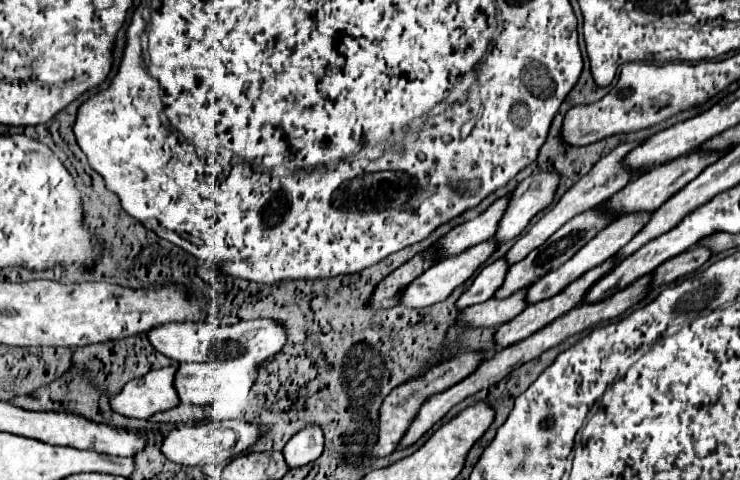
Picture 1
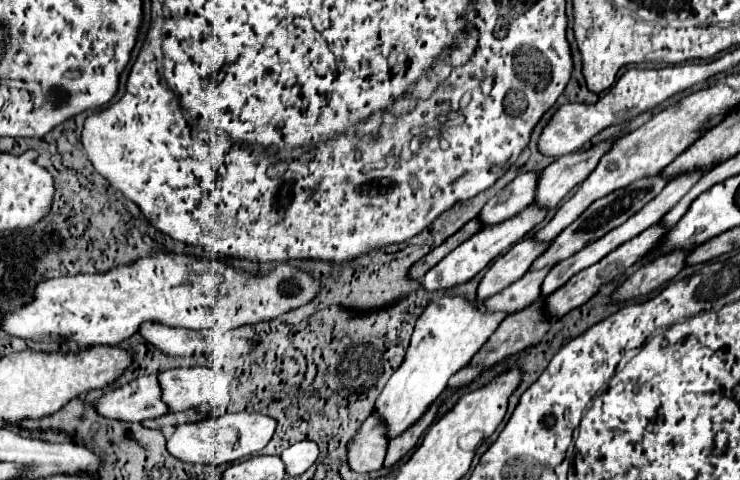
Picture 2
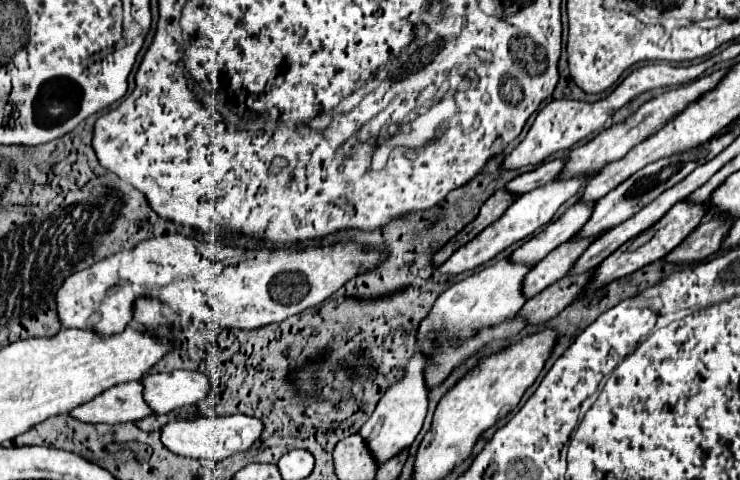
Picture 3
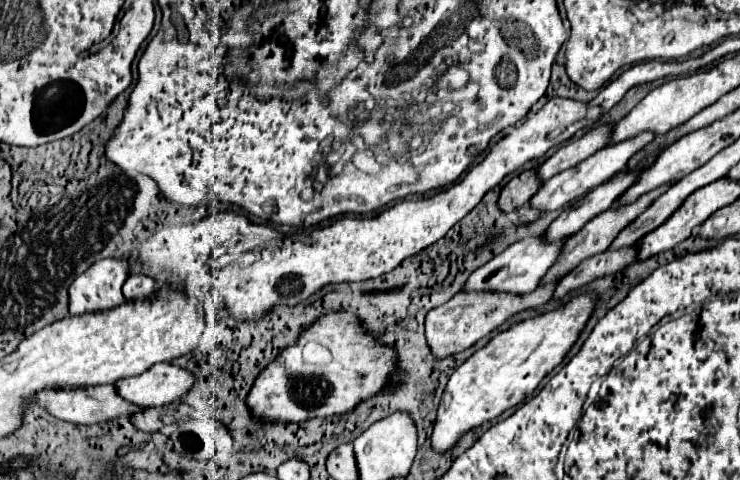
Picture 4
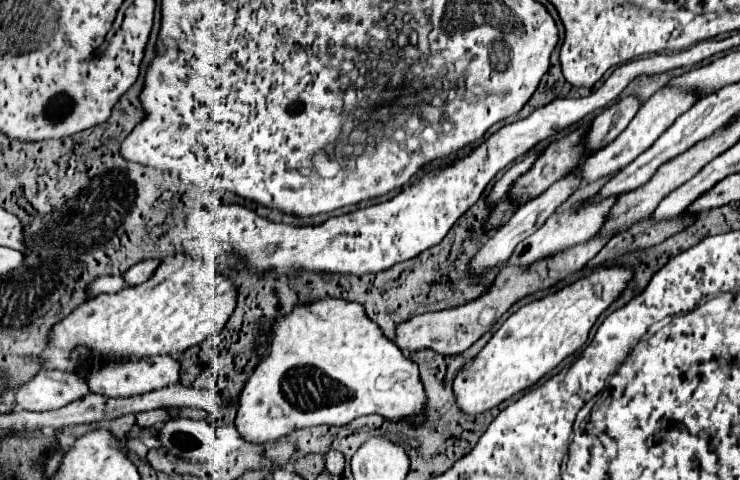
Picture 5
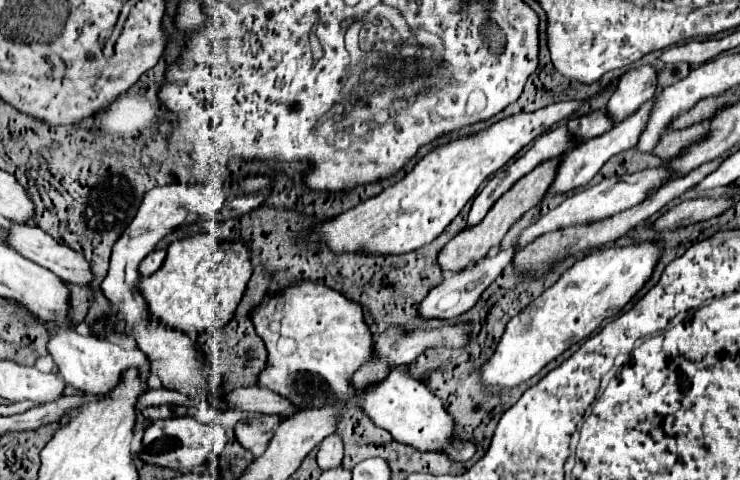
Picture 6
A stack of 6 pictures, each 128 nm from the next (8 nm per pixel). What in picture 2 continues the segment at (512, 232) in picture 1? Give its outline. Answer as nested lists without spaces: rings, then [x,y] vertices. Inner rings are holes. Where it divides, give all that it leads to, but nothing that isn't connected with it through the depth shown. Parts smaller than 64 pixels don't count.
[[[612,142],[592,146],[584,152],[566,154],[540,170],[534,204],[546,210],[554,210],[558,202],[596,168],[596,164],[604,156],[604,152],[610,150],[610,146]]]

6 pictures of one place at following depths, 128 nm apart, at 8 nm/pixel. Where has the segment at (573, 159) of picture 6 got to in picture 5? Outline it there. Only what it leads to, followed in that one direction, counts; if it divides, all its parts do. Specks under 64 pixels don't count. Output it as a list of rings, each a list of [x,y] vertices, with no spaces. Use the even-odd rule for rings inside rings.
[[[566,176],[562,180],[558,180],[556,184],[552,184],[544,194],[540,194],[538,198],[532,198],[520,206],[516,206],[516,210],[510,214],[508,220],[502,222],[502,226],[498,228],[498,232],[488,238],[484,242],[484,248],[480,248],[480,252],[472,258],[472,264],[470,264],[470,272],[476,272],[476,274],[482,274],[486,272],[488,268],[494,268],[494,266],[500,266],[504,260],[508,260],[508,256],[512,254],[512,250],[516,248],[518,242],[522,242],[526,236],[530,236],[532,232],[536,232],[540,228],[540,224],[544,224],[548,220],[548,216],[554,214],[554,210],[578,188],[576,184],[576,178],[574,176]],[[562,198],[562,200],[560,200]]]

